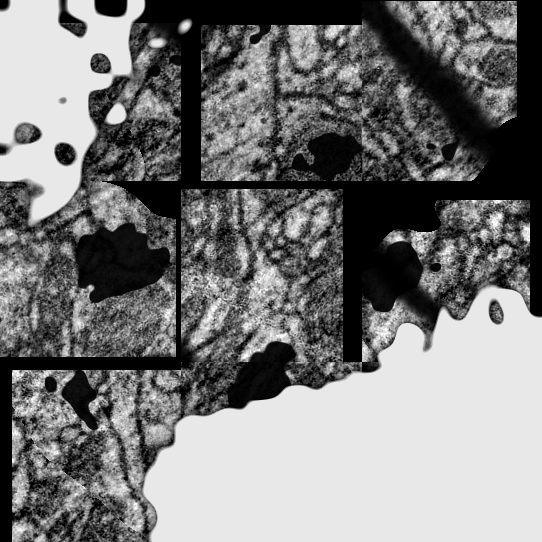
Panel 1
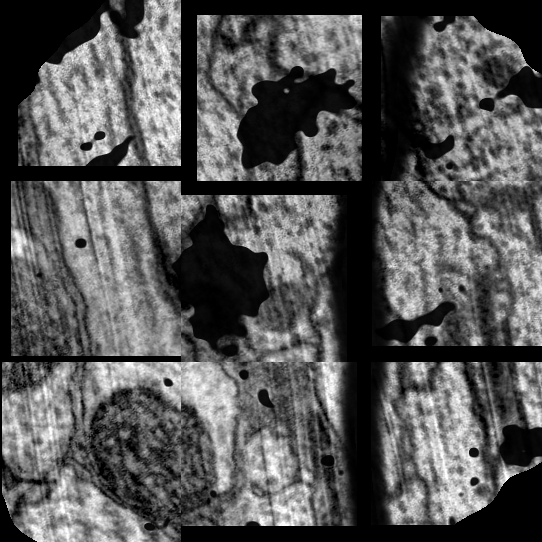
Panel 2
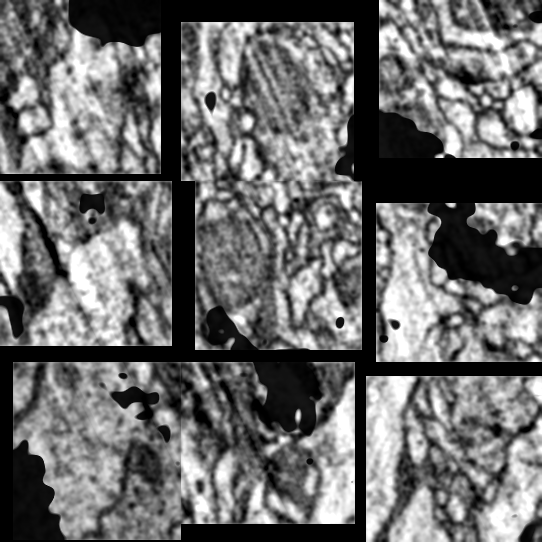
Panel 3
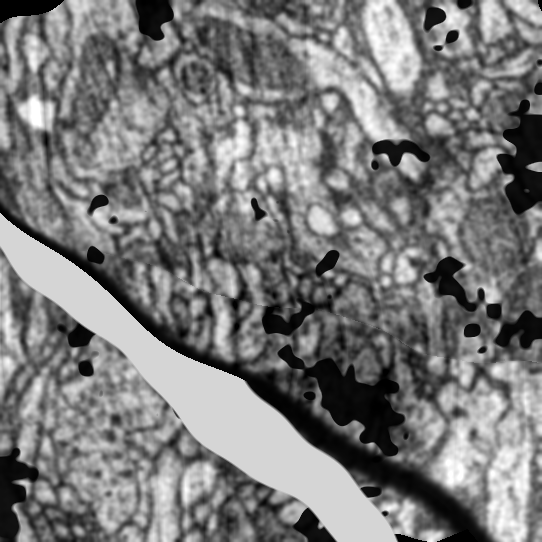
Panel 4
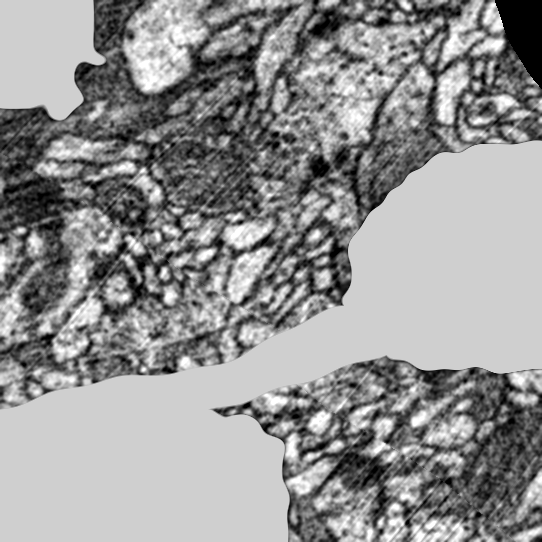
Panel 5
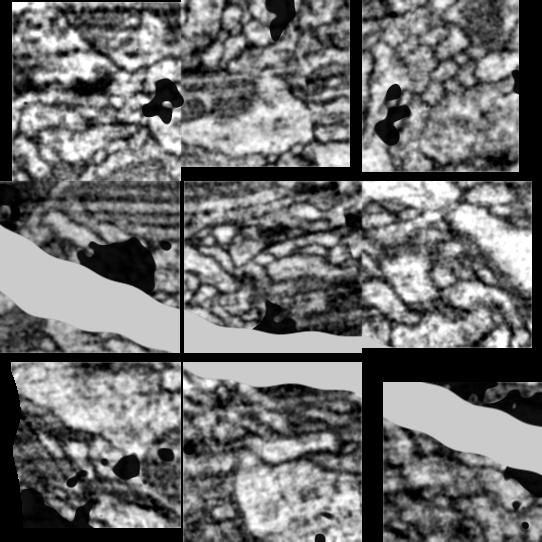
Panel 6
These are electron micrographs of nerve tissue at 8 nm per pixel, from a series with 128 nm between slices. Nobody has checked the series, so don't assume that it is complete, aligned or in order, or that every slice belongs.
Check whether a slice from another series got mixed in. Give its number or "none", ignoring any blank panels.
2

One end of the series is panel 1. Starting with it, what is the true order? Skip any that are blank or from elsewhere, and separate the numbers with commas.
1, 5, 4, 6, 3

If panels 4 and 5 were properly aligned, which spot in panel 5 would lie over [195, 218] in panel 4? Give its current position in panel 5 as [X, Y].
[193, 247]

